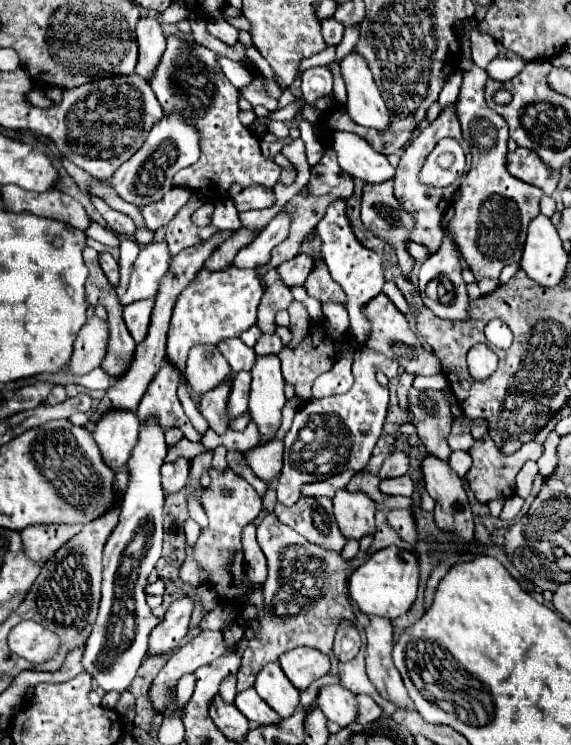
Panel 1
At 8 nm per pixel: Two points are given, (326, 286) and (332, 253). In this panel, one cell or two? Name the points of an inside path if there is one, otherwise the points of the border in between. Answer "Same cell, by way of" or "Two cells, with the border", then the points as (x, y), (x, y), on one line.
Two cells, with the border (321, 261), (326, 263), (331, 277), (345, 291), (346, 304)

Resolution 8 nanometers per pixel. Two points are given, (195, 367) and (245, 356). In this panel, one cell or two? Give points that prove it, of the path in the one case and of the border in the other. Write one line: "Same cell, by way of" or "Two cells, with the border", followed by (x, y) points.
Two cells, with the border (216, 345), (219, 348), (219, 351), (225, 356), (225, 359), (229, 362), (229, 365), (232, 367), (232, 370), (234, 371), (234, 374)

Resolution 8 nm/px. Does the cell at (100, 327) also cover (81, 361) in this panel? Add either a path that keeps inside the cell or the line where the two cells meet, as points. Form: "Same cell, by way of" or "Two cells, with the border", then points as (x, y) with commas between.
Same cell, by way of (95, 347)

